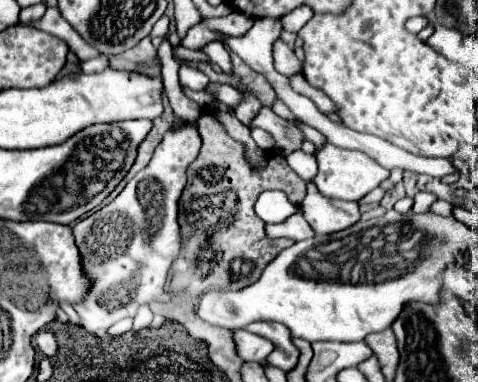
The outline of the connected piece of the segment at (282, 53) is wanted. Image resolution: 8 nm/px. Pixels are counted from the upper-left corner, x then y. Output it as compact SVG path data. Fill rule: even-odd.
M283 41L275 43L275 69L287 77L301 71L301 61L295 57L293 49L289 49Z

